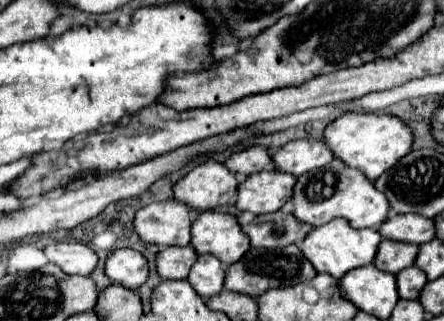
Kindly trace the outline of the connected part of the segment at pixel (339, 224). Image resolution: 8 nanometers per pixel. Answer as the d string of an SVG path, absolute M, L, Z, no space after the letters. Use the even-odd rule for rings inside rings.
M333 219L327 225L315 227L305 237L301 251L305 253L305 257L313 263L313 267L319 273L329 273L329 275L341 279L351 269L371 265L375 261L379 243L381 243L381 235L377 233L377 229L355 229L345 219Z

